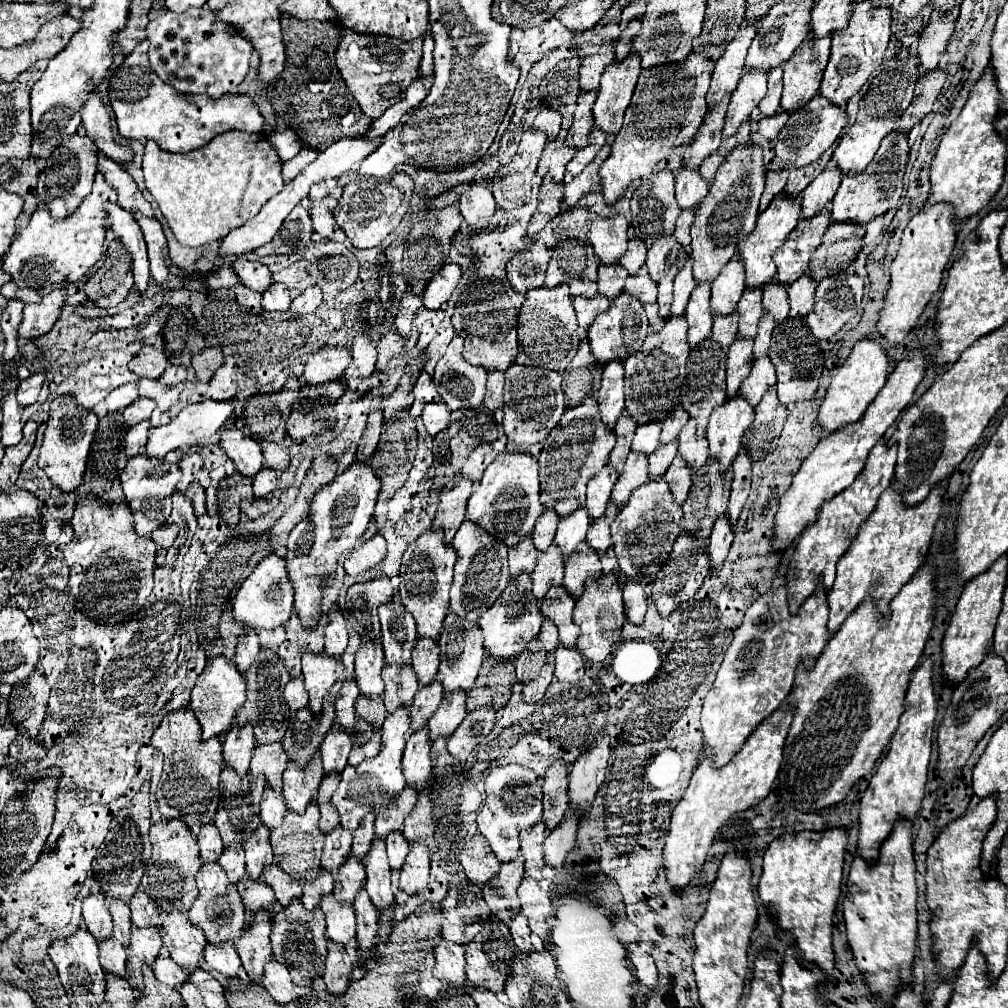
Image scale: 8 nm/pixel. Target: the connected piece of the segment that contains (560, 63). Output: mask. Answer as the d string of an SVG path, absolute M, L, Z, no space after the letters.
M509 45L509 59L513 59L517 52L529 53L534 51L533 53L537 53L536 55L536 63L533 66L533 70L529 72L529 76L527 76L527 80L525 80L525 84L521 85L520 95L518 96L517 101L514 101L515 110L514 114L510 120L510 124L508 125L506 131L501 136L499 148L496 150L496 153L489 150L485 154L479 158L477 162L482 163L477 174L471 179L471 182L463 188L463 192L467 191L474 184L477 185L487 185L492 183L497 170L501 166L508 164L515 154L517 154L518 145L523 133L532 128L533 121L537 114L540 111L540 108L545 108L545 106L549 106L551 110L557 110L561 116L563 116L563 128L567 128L569 124L571 124L571 118L573 118L573 112L575 112L575 100L577 100L577 96L579 96L579 85L580 85L580 94L581 92L581 84L579 84L579 68L581 68L581 62L583 62L583 58L587 58L587 56L593 56L593 54L597 54L599 52L598 46L587 46L582 49L574 49L579 52L579 56L567 56L567 58L561 58L561 60L555 60L555 64L543 64L543 62L539 62L539 60L543 60L543 58L549 58L549 49L544 49L542 46L510 46Z

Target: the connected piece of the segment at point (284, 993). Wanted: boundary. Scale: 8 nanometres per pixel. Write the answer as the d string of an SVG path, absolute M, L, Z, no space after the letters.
M275 960L265 964L263 986L273 996L273 1000L279 1004L289 1004L289 1002L297 1000L297 994L293 992L293 982L289 976L289 970Z

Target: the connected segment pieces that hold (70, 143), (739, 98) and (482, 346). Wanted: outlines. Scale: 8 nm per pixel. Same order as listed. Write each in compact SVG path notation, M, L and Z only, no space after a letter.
M69 136L57 146L57 150L47 158L47 164L39 176L37 194L43 204L49 208L53 218L65 218L79 208L83 198L91 192L91 184L95 178L95 164L97 164L97 146L89 136Z
M749 72L745 76L741 76L741 82L737 86L737 90L731 96L729 108L727 108L727 116L725 116L725 126L723 126L723 140L731 138L737 128L749 120L751 112L757 108L757 104L761 102L761 98L767 92L767 74L765 72Z
M457 232L451 244L449 258L463 266L461 284L455 288L453 300L453 328L465 340L463 358L485 370L505 372L517 358L517 316L523 296L513 290L507 280L505 268L483 264L483 246L475 244L473 232Z

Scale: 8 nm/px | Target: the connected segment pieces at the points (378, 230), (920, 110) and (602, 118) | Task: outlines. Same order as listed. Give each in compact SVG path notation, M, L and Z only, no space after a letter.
M399 172L387 182L377 182L371 178L361 178L357 182L349 182L343 188L343 196L339 206L333 210L337 226L347 234L355 248L375 248L379 246L401 222L407 214L413 196L413 180Z
M937 68L917 80L913 102L899 119L897 133L908 133L916 123L922 121L932 111L935 100L941 94L941 88L945 84L945 78L947 74Z
M631 52L623 62L611 64L603 72L599 94L593 104L595 128L605 134L617 134L621 130L623 114L631 102L639 74L641 64L635 52Z

